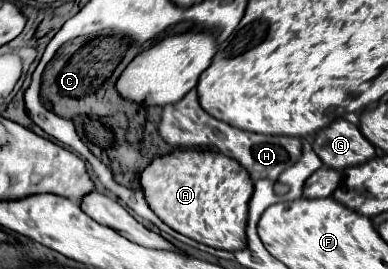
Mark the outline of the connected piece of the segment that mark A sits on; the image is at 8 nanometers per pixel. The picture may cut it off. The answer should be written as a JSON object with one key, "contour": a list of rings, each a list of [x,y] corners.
{"contour":[[[175,150],[155,158],[141,172],[141,186],[149,206],[175,232],[231,252],[247,246],[245,226],[253,182],[237,160],[211,150]]]}

